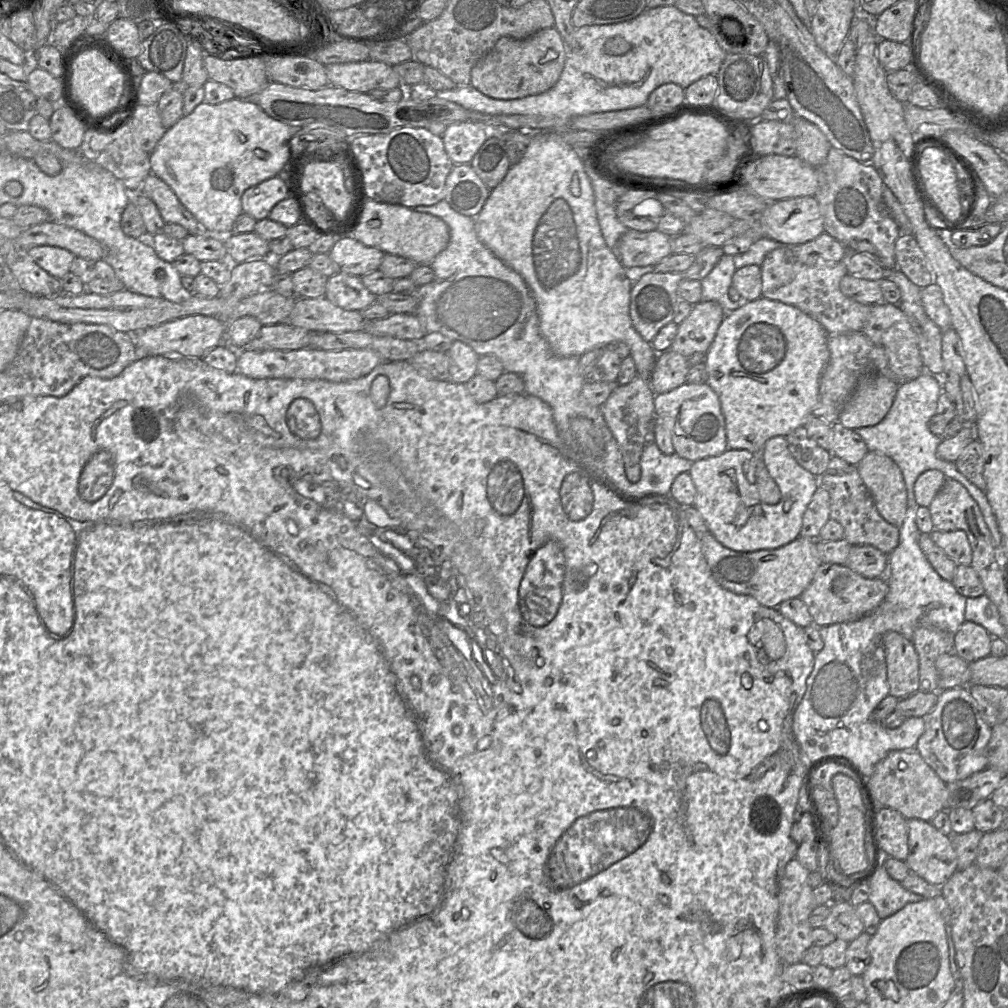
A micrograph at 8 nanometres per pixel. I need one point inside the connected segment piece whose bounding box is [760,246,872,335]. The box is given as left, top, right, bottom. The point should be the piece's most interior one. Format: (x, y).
(815, 291)

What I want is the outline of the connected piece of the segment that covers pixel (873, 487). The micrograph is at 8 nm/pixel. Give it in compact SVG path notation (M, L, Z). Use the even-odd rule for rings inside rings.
M869 451L856 469L880 516L899 528L907 509L907 491L899 467L882 453Z

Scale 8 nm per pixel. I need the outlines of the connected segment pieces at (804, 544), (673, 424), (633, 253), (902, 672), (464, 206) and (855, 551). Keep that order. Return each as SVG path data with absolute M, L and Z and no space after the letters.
M710 531L696 534L715 581L735 594L751 595L761 605L769 608L777 608L783 601L799 597L809 586L816 570L822 564L815 539L800 536L776 549L741 552L723 546Z
M684 383L669 392L655 394L654 407L655 418L670 432L675 453L680 457L695 462L728 449L720 400L707 383Z
M628 229L619 239L616 253L625 268L652 268L670 256L671 237L660 232Z
M897 632L882 637L889 695L906 698L919 691L919 657L912 641Z
M456 164L447 176L444 199L457 212L475 217L481 211L490 190L470 164Z
M854 545L845 566L868 579L881 578L888 567L888 555L870 545Z

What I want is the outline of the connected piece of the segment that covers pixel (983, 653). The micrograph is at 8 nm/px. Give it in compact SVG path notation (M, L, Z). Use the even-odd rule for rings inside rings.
M965 621L954 635L954 653L967 663L991 655L992 636L979 624Z

